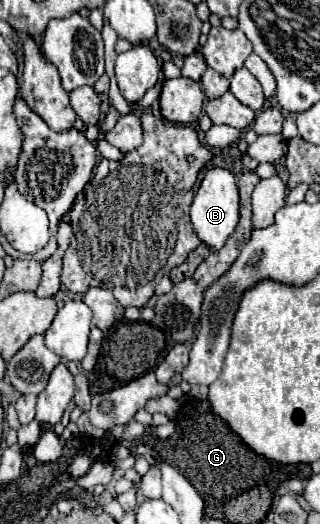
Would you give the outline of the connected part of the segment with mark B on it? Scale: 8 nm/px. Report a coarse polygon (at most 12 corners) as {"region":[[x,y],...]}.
{"region":[[210,168],[190,208],[198,238],[220,250],[238,224],[238,186]]}

